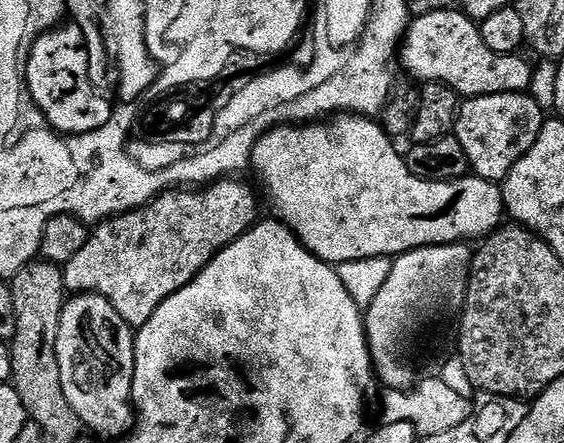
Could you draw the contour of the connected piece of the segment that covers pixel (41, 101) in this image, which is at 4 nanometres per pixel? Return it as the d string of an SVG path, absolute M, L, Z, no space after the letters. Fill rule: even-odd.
M58 25L40 34L27 52L25 80L30 101L61 136L93 134L111 117L100 88L89 73L87 49L80 27Z

